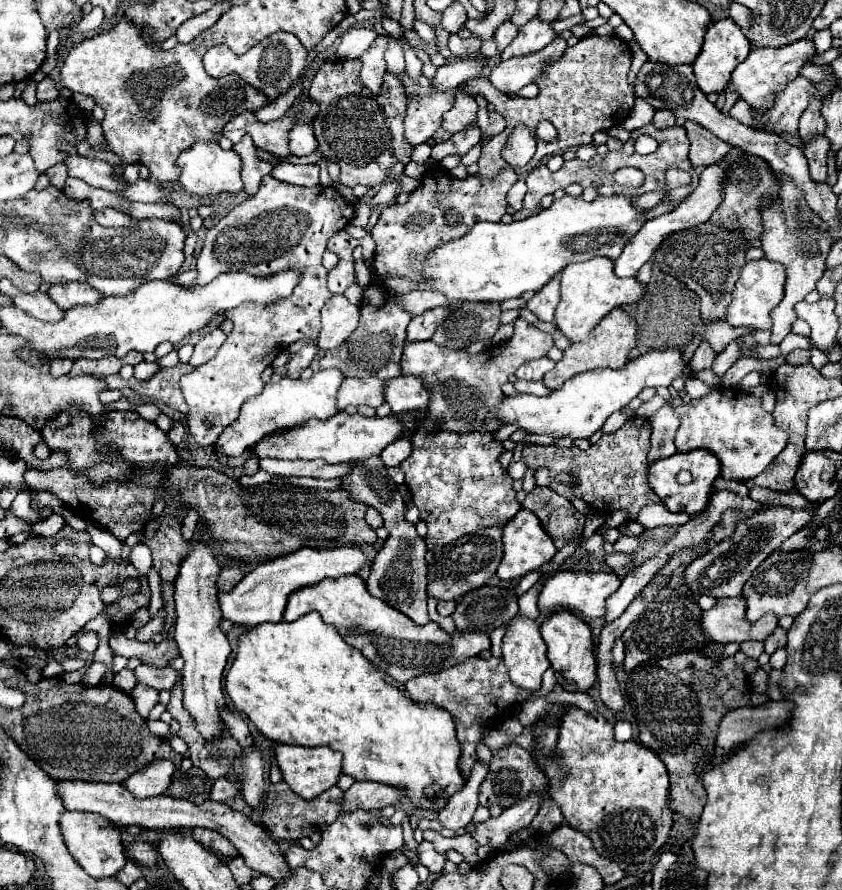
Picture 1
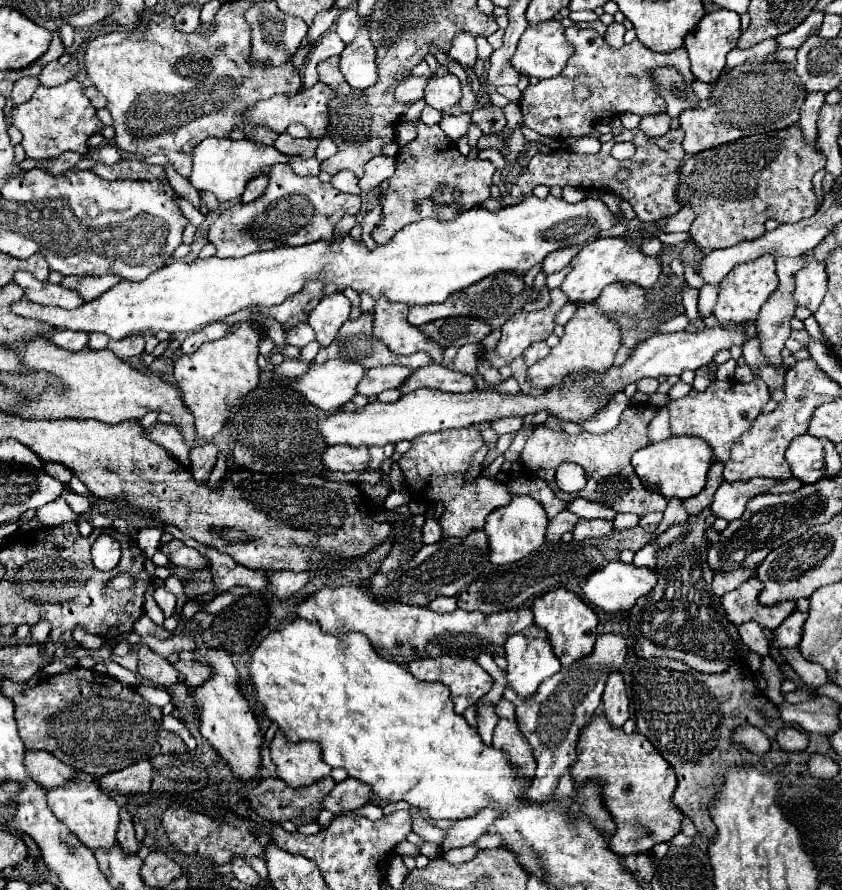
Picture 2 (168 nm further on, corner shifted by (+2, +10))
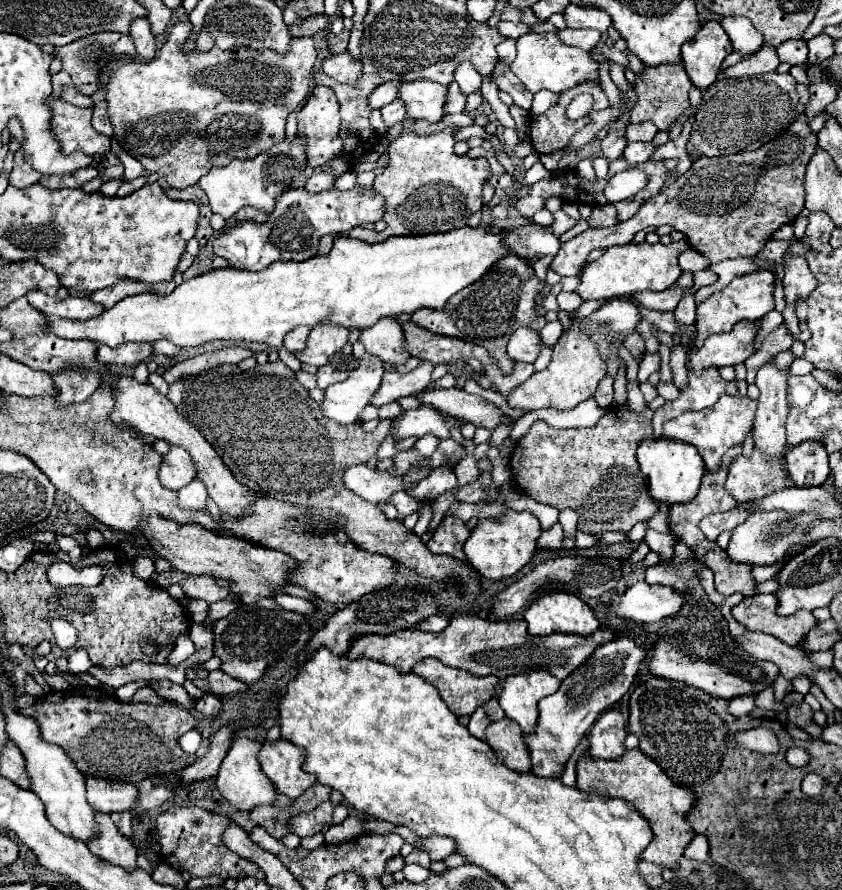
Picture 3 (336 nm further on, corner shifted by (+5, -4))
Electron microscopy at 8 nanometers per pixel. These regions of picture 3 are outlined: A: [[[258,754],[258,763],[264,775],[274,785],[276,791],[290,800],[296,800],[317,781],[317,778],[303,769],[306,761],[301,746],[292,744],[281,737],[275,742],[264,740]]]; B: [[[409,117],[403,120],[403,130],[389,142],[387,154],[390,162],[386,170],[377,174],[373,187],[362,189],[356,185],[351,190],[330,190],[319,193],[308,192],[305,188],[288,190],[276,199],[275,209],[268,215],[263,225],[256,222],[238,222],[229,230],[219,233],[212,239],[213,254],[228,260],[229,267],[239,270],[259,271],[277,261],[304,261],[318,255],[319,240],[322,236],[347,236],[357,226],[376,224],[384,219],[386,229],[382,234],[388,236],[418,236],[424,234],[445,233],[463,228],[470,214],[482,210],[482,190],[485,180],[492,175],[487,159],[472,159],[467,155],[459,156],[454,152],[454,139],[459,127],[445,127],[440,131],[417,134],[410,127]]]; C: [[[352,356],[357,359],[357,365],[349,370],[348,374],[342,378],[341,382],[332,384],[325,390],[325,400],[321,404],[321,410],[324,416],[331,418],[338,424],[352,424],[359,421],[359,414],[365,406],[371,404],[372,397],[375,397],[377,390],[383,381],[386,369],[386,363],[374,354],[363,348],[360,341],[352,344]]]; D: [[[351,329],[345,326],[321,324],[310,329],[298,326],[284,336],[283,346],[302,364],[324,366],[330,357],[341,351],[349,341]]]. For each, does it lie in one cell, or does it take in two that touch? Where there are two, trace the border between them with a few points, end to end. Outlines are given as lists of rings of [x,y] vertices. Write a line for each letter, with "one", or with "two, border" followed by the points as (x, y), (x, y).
A: one
B: two, border (373, 186), (384, 201), (383, 217)
C: one
D: two, border (311, 329), (303, 348), (292, 352)

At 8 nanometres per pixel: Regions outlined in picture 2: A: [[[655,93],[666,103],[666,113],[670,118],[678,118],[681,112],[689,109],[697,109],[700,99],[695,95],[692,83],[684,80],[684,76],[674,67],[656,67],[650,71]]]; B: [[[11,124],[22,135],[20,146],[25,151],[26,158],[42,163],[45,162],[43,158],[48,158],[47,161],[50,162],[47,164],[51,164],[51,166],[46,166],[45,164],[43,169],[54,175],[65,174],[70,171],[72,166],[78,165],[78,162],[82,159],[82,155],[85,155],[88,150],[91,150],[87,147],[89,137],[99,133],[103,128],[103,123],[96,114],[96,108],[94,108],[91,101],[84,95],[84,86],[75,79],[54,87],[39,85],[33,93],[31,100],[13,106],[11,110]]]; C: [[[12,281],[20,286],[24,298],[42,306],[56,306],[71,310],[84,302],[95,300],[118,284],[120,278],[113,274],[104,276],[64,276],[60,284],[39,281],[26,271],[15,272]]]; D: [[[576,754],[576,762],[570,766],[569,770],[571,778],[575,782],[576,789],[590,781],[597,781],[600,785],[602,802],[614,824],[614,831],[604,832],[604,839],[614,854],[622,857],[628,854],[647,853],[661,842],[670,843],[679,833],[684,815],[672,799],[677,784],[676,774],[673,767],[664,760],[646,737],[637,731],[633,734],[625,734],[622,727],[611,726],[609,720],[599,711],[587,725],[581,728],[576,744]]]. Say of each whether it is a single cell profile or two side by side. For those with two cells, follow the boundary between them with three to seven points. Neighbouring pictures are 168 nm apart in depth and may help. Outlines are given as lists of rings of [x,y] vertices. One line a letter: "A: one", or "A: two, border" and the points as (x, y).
A: one
B: two, border (82, 154), (67, 150), (49, 160)
C: two, border (59, 284), (72, 289), (84, 301)
D: one

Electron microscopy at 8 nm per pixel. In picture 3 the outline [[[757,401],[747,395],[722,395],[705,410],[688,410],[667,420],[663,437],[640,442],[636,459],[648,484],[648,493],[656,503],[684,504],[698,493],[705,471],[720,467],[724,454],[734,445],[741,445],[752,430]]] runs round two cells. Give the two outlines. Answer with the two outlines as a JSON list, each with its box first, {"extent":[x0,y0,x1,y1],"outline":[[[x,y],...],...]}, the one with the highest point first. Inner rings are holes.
[{"extent":[663,395,757,471],"outline":[[[722,395],[710,408],[684,411],[667,420],[663,427],[663,437],[691,444],[702,456],[706,471],[715,471],[720,467],[724,454],[732,446],[744,442],[748,432],[752,430],[756,410],[757,401],[748,398],[747,395]]]},{"extent":[636,437,706,505],"outline":[[[665,437],[642,440],[636,452],[636,459],[647,480],[648,493],[656,503],[667,502],[672,505],[691,502],[700,489],[701,478],[706,471],[702,456],[695,447]]]}]

